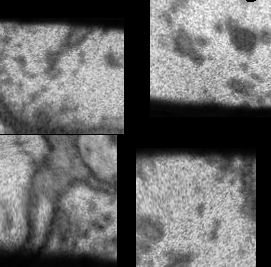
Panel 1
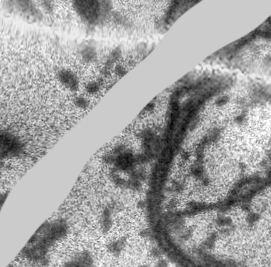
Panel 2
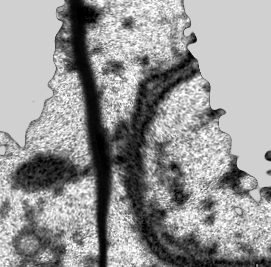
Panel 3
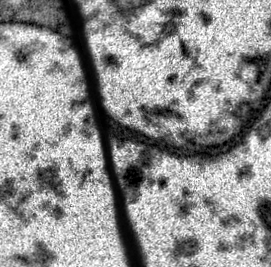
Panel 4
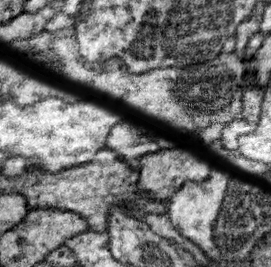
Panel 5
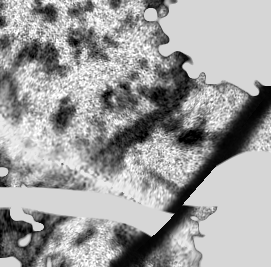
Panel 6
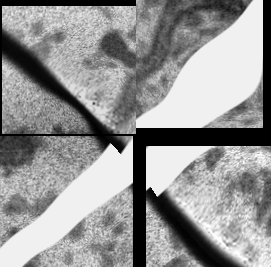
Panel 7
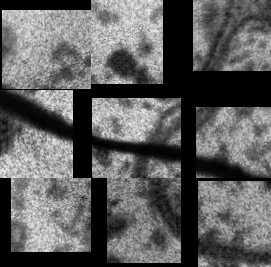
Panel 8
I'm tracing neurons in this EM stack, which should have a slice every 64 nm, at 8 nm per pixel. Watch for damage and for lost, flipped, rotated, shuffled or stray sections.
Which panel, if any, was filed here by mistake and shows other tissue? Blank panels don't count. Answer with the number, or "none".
5

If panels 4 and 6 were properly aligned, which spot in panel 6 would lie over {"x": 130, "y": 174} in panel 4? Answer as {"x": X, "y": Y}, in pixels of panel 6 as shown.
{"x": 186, "y": 140}

